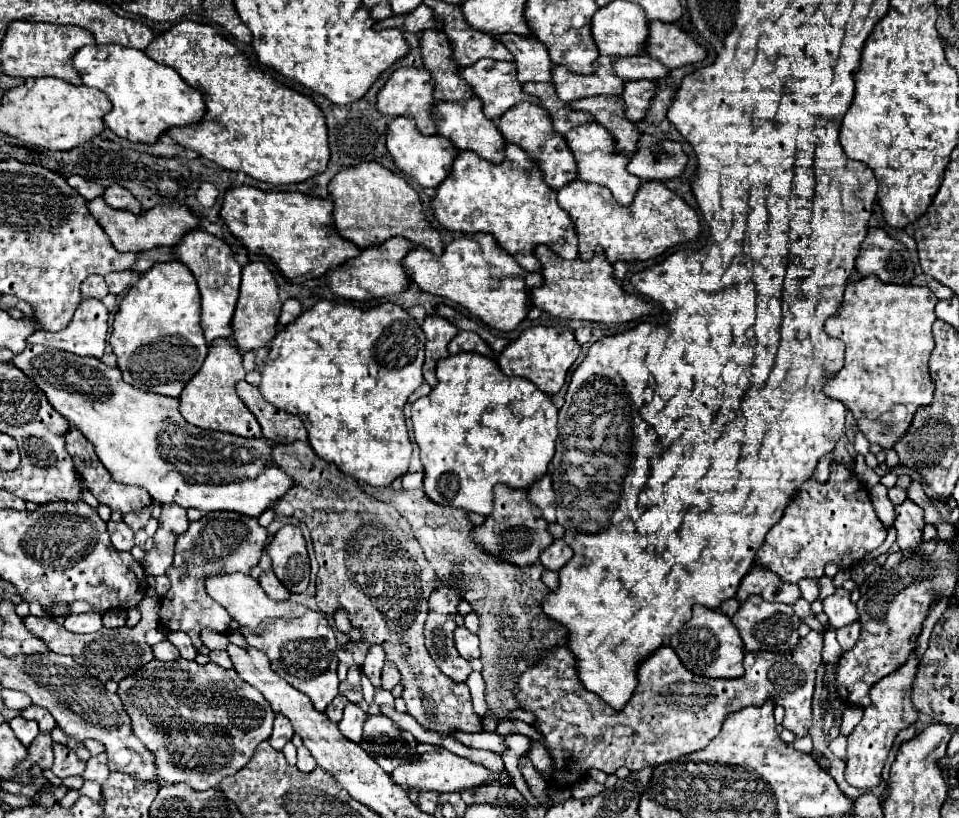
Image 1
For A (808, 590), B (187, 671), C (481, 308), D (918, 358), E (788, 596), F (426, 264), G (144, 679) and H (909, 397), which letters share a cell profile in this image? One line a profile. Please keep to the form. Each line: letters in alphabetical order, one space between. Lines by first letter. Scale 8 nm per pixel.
A
B G
C F
D H
E

